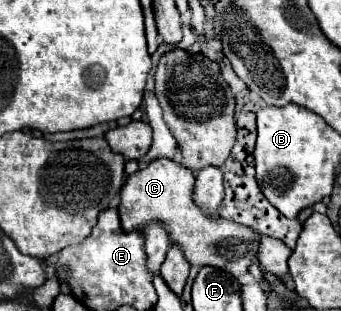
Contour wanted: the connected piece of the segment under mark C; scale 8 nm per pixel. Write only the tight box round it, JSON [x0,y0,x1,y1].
[120,159,258,277]

